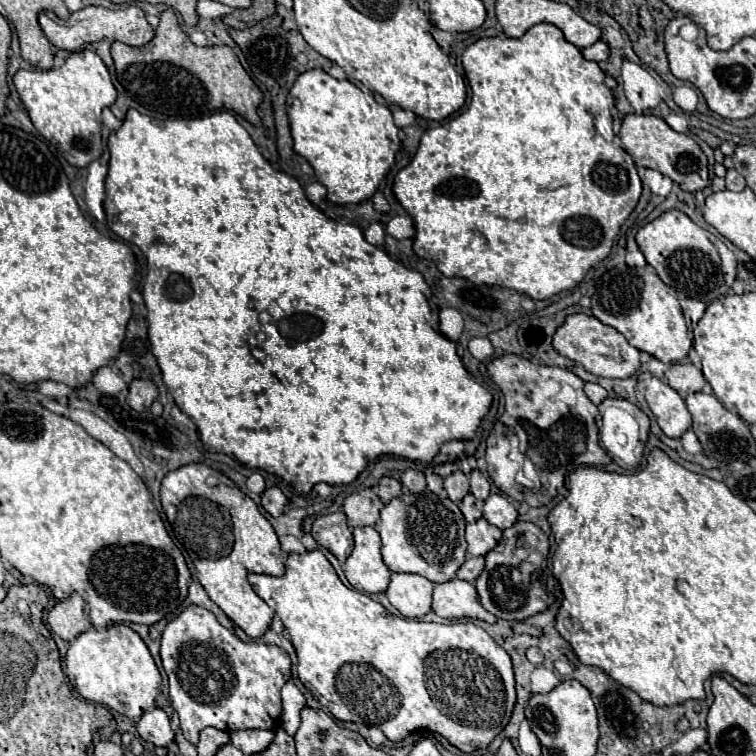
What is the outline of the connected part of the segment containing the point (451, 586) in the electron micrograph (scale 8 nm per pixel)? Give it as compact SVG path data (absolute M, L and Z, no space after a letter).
M451 579L445 583L433 584L431 608L445 619L481 619L495 623L497 617L483 609L477 591L471 583L461 579Z

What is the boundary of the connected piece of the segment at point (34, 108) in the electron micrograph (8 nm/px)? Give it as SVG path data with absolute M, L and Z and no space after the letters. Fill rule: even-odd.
M89 49L71 53L71 57L59 69L49 71L21 69L13 77L13 83L35 129L51 145L57 145L71 165L87 167L91 161L97 161L101 157L103 145L101 145L99 115L101 109L105 107L105 95L99 97L99 93L87 93L87 91L75 91L73 95L69 95L69 89L115 89L107 67L97 53Z

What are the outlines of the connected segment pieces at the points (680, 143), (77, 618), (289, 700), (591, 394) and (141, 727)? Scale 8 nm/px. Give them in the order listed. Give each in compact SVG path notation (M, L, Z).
M627 115L623 119L619 137L637 167L649 167L667 175L687 193L695 193L707 187L709 171L707 171L705 153L689 135L673 131L663 119L655 115Z
M73 593L67 601L59 601L49 611L47 623L53 633L57 633L65 641L71 641L73 637L77 637L79 633L83 633L91 627L89 607L81 595Z
M287 681L281 689L281 701L283 701L281 727L289 735L295 735L295 731L299 729L299 723L301 723L301 711L305 707L305 697L293 681Z
M585 383L585 395L587 395L595 405L599 405L599 403L607 397L607 391L605 391L601 385L597 385L597 383Z
M153 709L147 711L141 721L137 723L137 733L141 739L157 745L157 747L167 747L173 741L173 731L169 725L169 717L163 709Z

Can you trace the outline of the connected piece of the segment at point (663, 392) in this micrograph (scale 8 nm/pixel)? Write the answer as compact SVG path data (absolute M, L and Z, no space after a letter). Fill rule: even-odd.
M639 373L637 389L643 393L649 409L657 417L667 437L681 437L691 427L691 413L681 395L651 373Z

